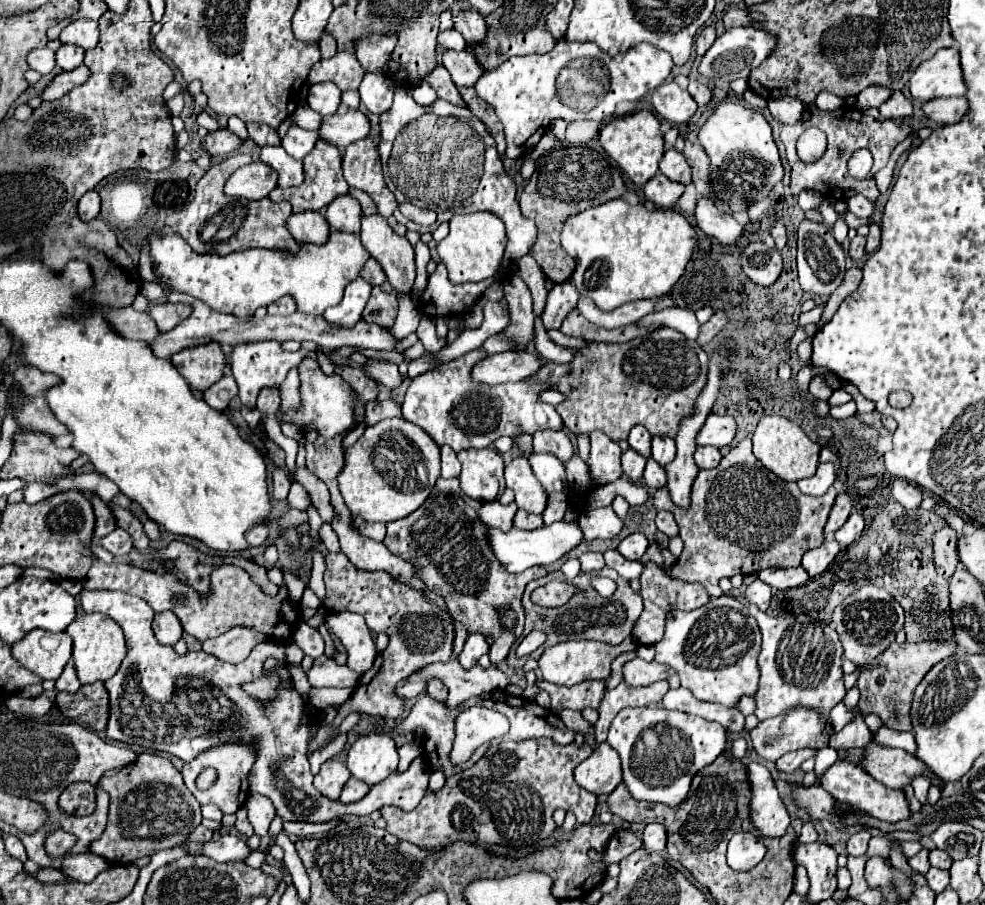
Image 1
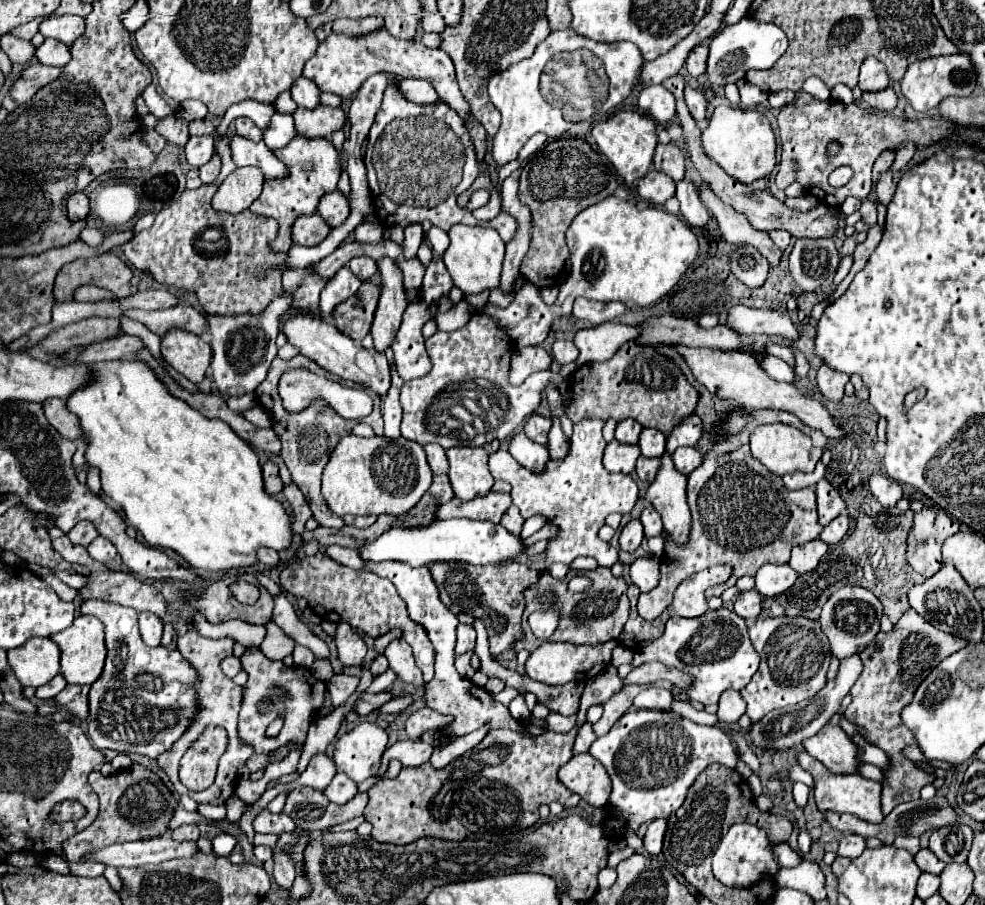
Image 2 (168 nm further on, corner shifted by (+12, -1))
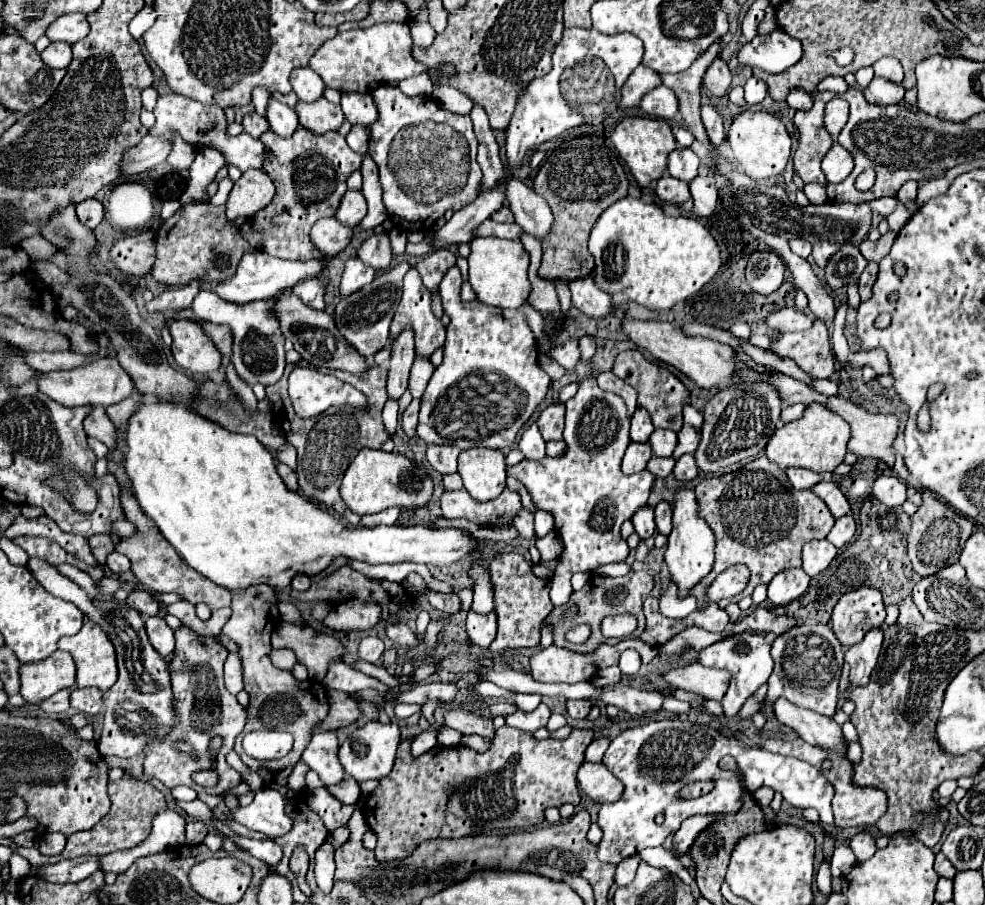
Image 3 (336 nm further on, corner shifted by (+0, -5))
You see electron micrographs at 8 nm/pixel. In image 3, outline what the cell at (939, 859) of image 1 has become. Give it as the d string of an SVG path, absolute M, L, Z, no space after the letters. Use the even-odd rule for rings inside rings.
M938 853L936 855L936 863L934 863L934 869L936 869L936 873L940 875L940 877L948 877L948 879L954 879L954 875L956 875L956 869L948 863L948 859L942 855L942 853Z

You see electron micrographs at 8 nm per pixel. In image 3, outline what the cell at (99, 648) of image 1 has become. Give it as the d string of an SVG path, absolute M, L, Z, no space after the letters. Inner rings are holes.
M86 621L76 635L60 639L58 649L72 655L78 687L98 687L108 691L110 685L116 683L118 667L114 645L92 621Z

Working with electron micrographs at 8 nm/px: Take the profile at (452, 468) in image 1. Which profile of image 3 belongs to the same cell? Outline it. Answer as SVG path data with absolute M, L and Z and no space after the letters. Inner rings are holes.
M428 445L428 463L440 473L456 473L456 459L460 455L458 447L450 445Z

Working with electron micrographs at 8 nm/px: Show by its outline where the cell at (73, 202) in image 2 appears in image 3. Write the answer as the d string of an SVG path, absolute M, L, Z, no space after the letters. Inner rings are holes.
M86 199L86 201L78 203L76 211L78 211L78 219L90 229L96 229L104 217L104 207L98 199Z

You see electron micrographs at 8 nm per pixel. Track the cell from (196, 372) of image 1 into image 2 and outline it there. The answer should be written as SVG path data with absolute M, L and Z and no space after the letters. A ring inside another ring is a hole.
M172 329L162 339L164 361L192 383L200 383L210 367L212 349L198 335Z

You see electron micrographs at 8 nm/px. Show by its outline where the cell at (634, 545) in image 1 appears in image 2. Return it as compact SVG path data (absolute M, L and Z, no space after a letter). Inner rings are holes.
M634 519L634 521L630 521L630 523L622 529L622 533L620 533L620 549L626 551L626 553L632 553L632 551L636 551L636 549L640 547L642 539L644 539L642 523Z

